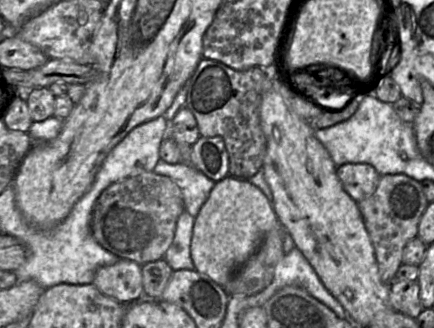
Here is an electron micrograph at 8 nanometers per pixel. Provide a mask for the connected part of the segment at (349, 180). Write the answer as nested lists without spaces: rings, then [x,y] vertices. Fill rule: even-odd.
[[[344,164],[337,167],[343,188],[356,202],[370,197],[376,190],[381,175],[369,164]]]

